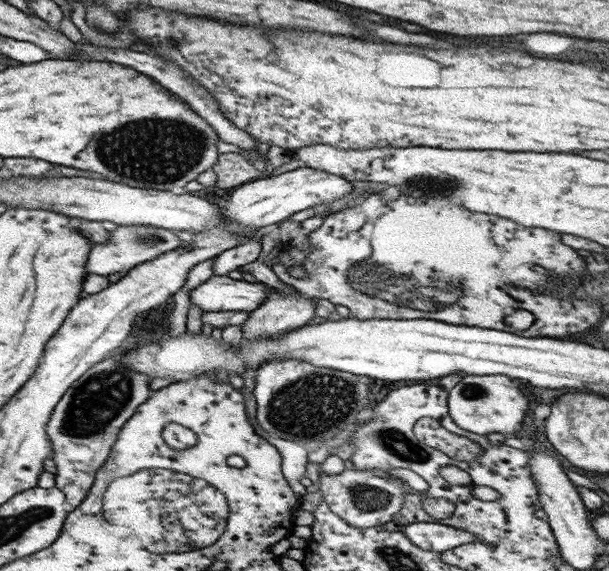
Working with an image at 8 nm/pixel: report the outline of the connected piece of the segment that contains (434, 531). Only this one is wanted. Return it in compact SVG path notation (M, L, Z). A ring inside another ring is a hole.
M413 522L401 526L400 529L411 544L431 552L440 553L476 539L460 528L435 522Z

